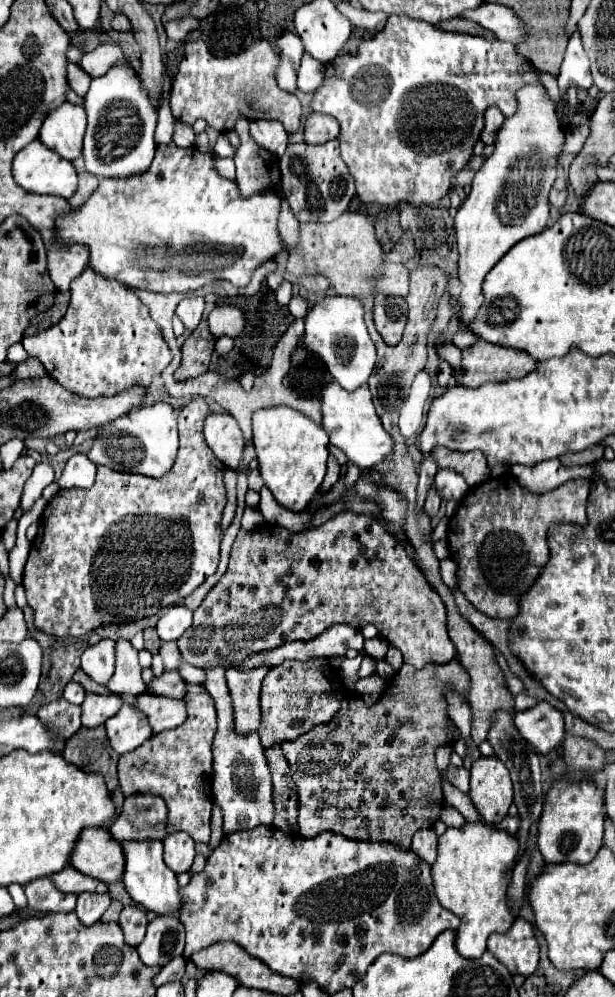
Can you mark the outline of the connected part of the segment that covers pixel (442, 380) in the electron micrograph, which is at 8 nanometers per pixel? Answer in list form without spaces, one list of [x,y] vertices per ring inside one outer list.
[[[439,361],[437,382],[438,386],[445,388],[453,376],[453,368],[447,361]]]

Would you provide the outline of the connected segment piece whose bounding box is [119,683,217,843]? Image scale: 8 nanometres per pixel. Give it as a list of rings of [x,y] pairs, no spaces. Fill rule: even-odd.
[[[187,683],[185,685],[185,705],[187,719],[181,727],[171,731],[161,731],[135,751],[119,757],[119,785],[123,795],[129,797],[133,793],[151,793],[159,795],[167,803],[167,833],[185,831],[193,837],[193,841],[207,843],[209,841],[209,819],[211,819],[211,791],[209,781],[213,775],[213,735],[217,731],[217,713],[211,695],[201,689],[201,685]]]

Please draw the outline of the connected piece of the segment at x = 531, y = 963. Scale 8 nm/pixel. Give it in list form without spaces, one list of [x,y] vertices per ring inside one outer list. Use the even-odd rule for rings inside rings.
[[[517,917],[507,933],[497,933],[489,937],[487,949],[513,975],[529,977],[537,969],[539,945],[533,933],[533,925],[523,917]]]

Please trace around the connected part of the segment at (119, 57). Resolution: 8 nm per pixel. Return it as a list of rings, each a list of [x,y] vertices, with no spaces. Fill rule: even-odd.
[[[99,45],[95,51],[85,53],[79,61],[79,67],[89,75],[89,77],[101,77],[111,65],[117,61],[127,61],[123,51],[117,45]]]

